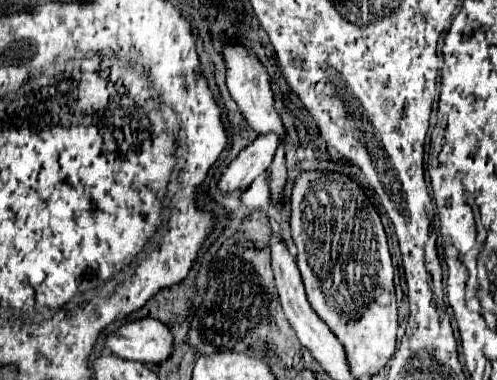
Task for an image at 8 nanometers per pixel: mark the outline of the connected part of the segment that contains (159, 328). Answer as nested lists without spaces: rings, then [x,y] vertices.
[[[138,318],[124,322],[116,336],[106,336],[106,346],[124,360],[158,364],[172,352],[172,334],[166,324],[154,318]]]

